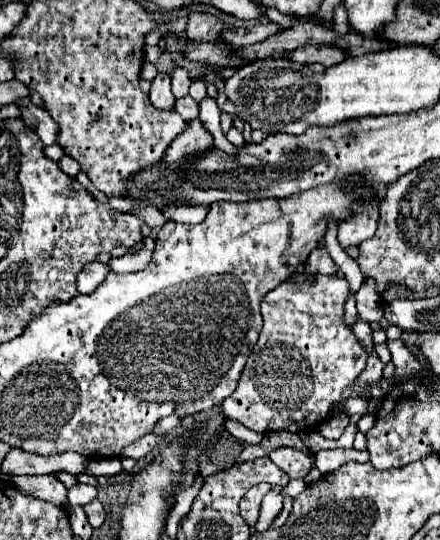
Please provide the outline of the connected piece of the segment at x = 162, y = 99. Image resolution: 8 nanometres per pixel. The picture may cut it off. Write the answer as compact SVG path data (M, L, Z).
M158 73L156 79L152 81L152 89L150 89L150 103L160 109L160 111L172 111L176 99L170 91L170 77L168 73Z

